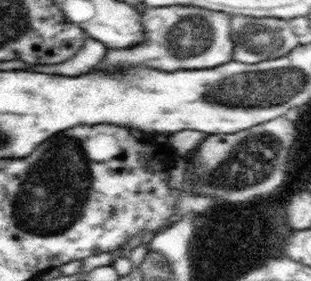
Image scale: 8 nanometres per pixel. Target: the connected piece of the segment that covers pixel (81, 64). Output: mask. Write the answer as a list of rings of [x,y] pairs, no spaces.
[[[86,36],[78,52],[64,62],[54,63],[52,66],[34,66],[34,72],[44,72],[44,74],[86,74],[104,58],[106,46],[100,44],[95,38]]]

